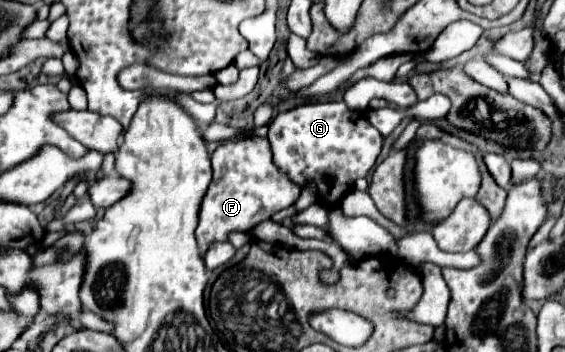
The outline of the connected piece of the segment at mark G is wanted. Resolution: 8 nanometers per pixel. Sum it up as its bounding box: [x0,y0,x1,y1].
[267,102,383,208]

